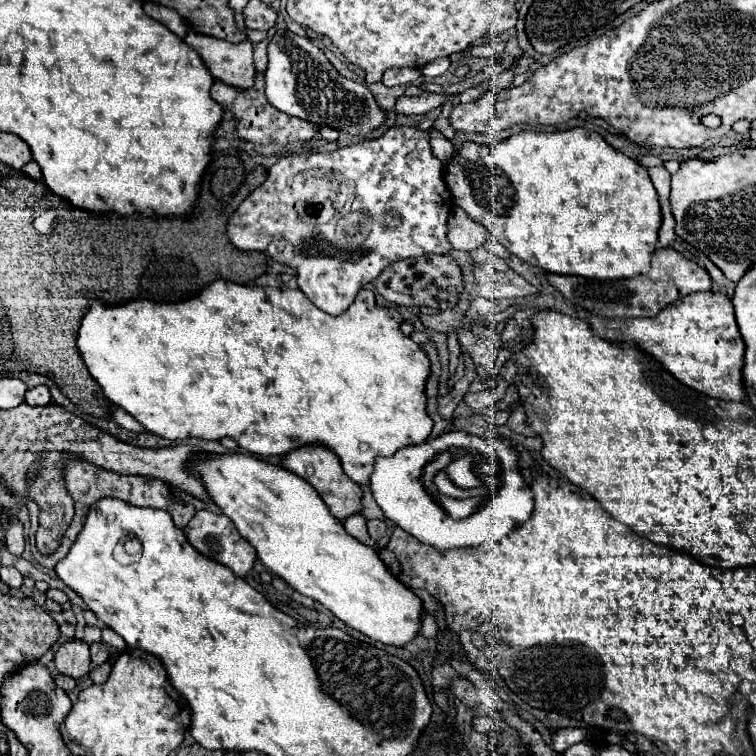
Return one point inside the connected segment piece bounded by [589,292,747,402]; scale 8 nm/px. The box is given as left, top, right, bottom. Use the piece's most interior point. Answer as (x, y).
(697, 339)

